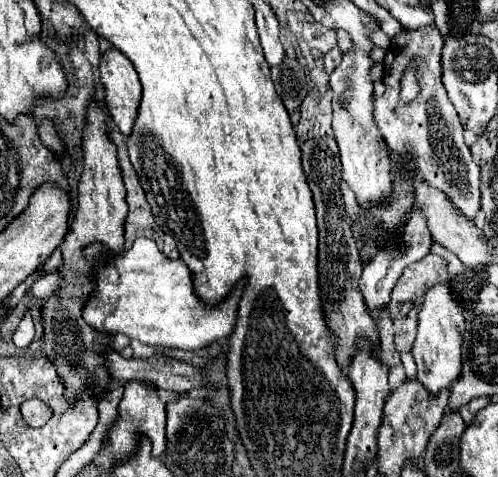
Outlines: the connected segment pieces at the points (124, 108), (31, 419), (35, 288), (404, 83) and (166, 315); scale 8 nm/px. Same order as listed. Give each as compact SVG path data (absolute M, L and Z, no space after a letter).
M111 48L101 54L99 78L111 120L123 136L129 136L141 96L141 84L133 64L117 48Z
M37 398L25 400L21 404L21 416L29 426L43 426L49 420L49 406Z
M57 272L45 274L45 276L41 276L41 278L31 286L29 296L31 296L35 302L43 304L43 300L51 298L51 296L53 296L53 292L55 292L55 290L59 290L59 284L61 284L61 276L59 276Z
M413 66L403 74L403 78L401 78L401 98L405 100L405 102L409 102L409 100L413 100L415 96L419 94L419 84L417 84L417 80L415 80L415 70L413 70Z
M149 238L135 240L131 250L119 256L103 250L101 244L91 244L85 248L85 256L95 264L95 288L83 308L83 318L95 330L109 334L121 332L143 344L181 350L205 348L213 340L231 336L247 280L239 280L223 302L203 304L195 294L187 264L167 258Z

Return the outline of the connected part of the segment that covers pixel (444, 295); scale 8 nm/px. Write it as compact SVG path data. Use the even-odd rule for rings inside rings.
M437 284L425 294L423 308L419 312L419 328L413 344L413 358L417 362L417 380L429 394L449 390L461 376L461 344L463 344L465 320L463 306L455 302L449 284Z

